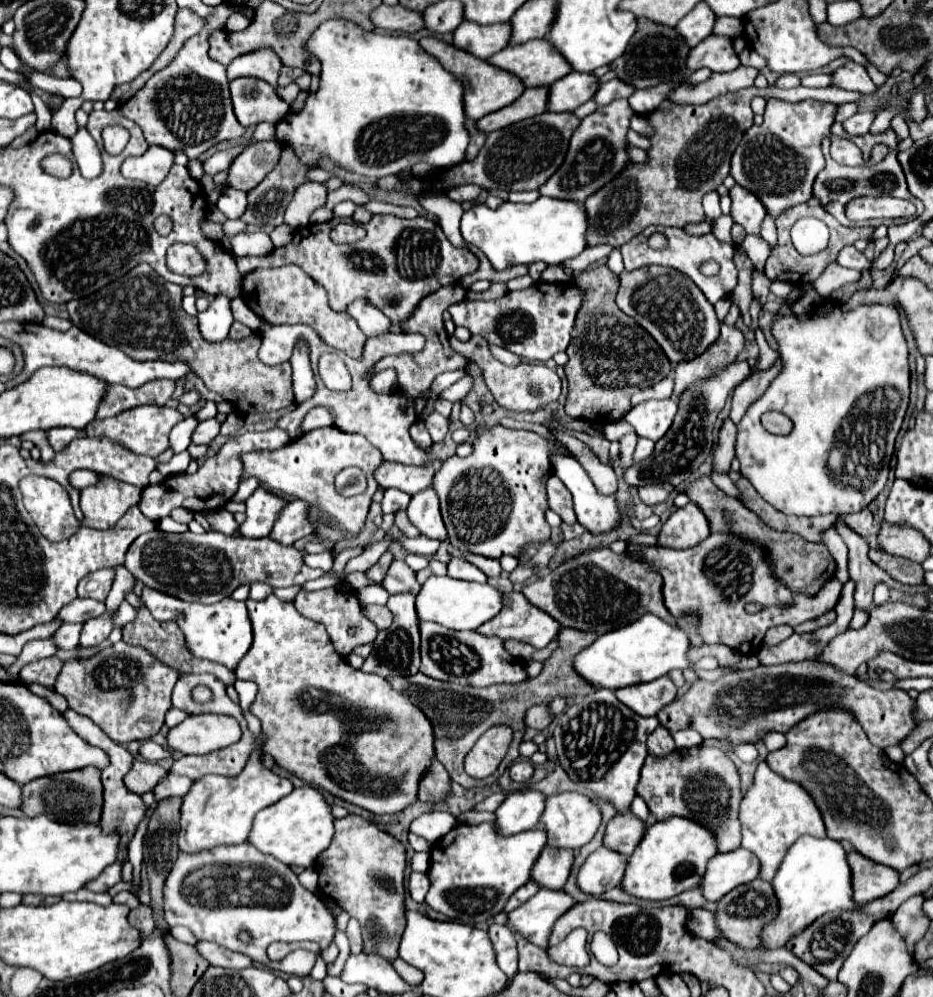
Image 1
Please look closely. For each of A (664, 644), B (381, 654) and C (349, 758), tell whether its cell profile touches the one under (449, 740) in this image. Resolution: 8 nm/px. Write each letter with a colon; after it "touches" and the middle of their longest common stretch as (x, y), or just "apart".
A: touches (575, 670)
B: touches (402, 675)
C: touches (417, 708)

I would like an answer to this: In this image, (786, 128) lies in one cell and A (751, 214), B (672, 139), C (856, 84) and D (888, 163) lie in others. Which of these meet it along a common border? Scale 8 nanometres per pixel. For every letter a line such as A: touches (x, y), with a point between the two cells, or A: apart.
A: touches (754, 195)
B: touches (802, 100)
C: apart
D: touches (823, 156)

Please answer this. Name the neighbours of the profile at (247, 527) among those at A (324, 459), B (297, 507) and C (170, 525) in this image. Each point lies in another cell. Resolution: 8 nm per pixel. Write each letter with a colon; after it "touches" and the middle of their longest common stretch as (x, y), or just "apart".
A: touches (273, 492)
B: touches (276, 518)
C: apart

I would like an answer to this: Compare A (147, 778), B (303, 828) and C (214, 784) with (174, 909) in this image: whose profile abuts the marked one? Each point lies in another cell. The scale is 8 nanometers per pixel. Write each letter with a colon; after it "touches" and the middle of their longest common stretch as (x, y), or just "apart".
A: apart
B: touches (267, 854)
C: touches (212, 848)

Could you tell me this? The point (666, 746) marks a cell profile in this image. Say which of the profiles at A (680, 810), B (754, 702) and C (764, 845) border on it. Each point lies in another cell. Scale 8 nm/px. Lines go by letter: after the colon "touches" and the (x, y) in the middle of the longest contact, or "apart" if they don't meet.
A: touches (662, 756)
B: touches (665, 728)
C: apart

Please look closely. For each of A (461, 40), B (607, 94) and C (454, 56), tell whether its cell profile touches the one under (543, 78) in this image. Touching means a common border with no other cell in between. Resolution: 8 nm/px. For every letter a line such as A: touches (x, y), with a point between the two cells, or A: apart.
A: touches (496, 52)
B: apart
C: touches (506, 71)

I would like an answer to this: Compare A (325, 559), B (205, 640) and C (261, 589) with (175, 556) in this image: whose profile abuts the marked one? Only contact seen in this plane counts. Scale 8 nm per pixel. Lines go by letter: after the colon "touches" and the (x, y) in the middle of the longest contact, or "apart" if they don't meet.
A: touches (312, 566)
B: touches (183, 599)
C: touches (263, 582)

